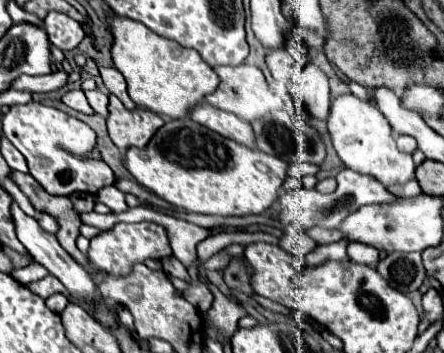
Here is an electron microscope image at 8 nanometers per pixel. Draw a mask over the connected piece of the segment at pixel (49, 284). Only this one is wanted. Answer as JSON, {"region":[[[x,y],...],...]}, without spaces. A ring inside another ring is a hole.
{"region":[[[46,275],[44,279],[40,279],[40,281],[36,281],[36,283],[28,283],[26,285],[30,291],[34,291],[34,293],[38,293],[40,297],[50,297],[52,293],[64,293],[70,301],[74,301],[72,297],[70,297],[70,293],[66,291],[66,287],[60,283],[60,279],[56,279],[54,275]]]}

